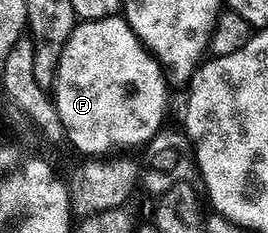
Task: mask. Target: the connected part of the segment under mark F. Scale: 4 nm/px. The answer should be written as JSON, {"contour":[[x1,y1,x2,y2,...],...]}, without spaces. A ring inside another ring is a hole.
{"contour":[[124,17,90,18,74,26,59,56,55,79,55,103,64,137,82,156,105,156,123,146,148,144,166,125,165,109,169,106,167,75,156,58,135,36]]}

